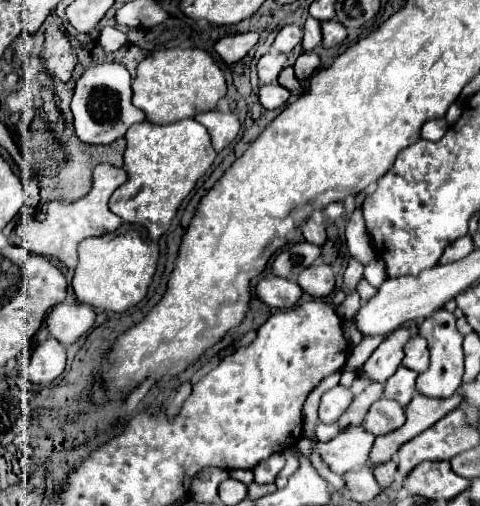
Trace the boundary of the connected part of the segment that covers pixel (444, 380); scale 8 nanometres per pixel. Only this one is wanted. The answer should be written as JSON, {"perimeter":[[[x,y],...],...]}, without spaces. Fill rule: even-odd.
{"perimeter":[[[438,309],[436,313],[432,313],[428,319],[422,321],[422,325],[418,325],[420,335],[428,341],[428,349],[430,349],[430,369],[422,375],[418,375],[418,393],[426,395],[426,397],[438,397],[438,399],[446,399],[450,395],[454,395],[454,391],[462,385],[462,375],[464,375],[464,351],[462,351],[462,333],[456,327],[456,317],[454,313],[446,311],[446,309]]]}

